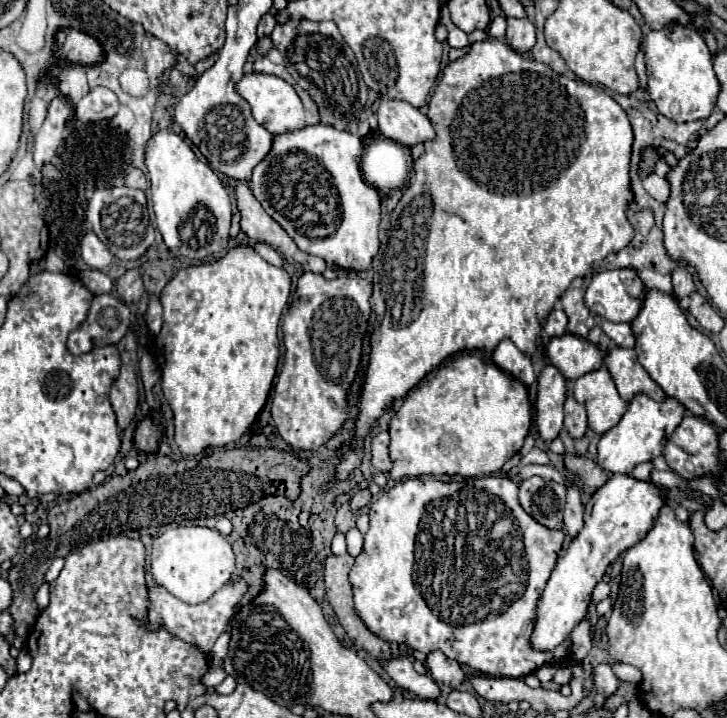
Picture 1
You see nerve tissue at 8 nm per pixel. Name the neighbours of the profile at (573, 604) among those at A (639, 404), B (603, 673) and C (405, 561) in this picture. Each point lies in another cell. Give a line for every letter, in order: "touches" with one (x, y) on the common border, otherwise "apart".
A: touches (620, 473)
B: apart
C: touches (535, 609)

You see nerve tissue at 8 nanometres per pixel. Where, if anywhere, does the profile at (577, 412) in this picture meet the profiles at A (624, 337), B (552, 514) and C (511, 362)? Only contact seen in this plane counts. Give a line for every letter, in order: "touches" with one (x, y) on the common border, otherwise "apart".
A: apart
B: apart
C: apart

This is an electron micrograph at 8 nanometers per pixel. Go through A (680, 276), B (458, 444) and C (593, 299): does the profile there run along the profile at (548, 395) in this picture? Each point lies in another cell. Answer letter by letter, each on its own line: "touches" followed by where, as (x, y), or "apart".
A: apart
B: touches (533, 413)
C: apart

